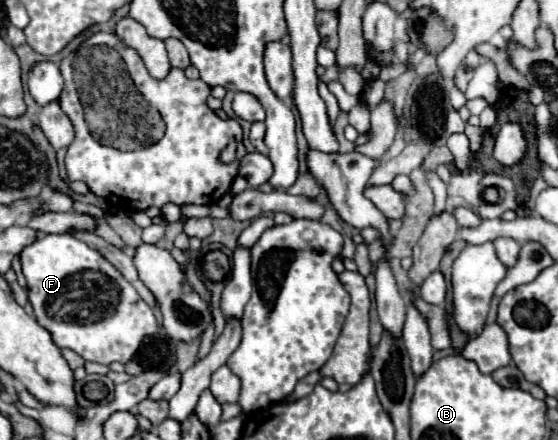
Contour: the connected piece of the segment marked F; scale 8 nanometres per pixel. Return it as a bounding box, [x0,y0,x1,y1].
[20,234,158,364]

